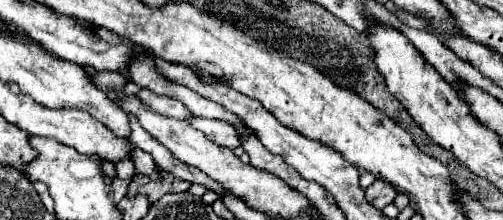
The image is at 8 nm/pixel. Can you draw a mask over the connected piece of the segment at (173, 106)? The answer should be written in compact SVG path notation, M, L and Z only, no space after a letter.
M142 89L138 93L138 97L144 97L144 101L148 101L148 105L152 105L152 109L156 109L158 113L168 113L168 117L176 117L180 121L190 121L194 117L184 103L180 103L180 101L176 101L172 97L156 95L156 93L148 91L148 89Z

